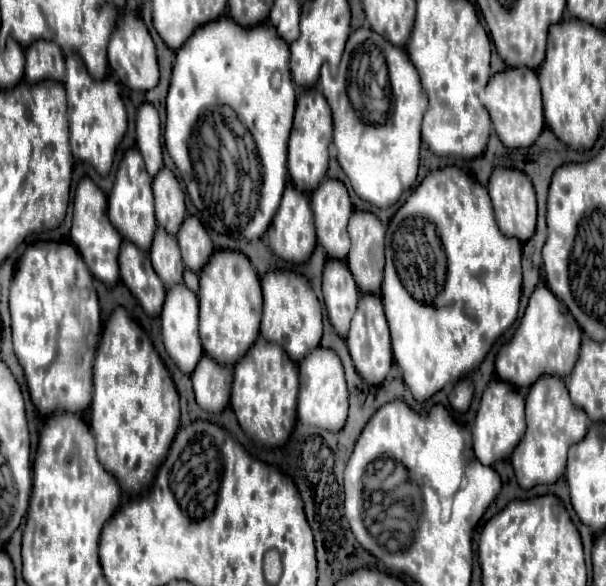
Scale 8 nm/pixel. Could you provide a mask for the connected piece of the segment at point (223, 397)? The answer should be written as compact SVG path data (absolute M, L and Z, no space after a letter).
M202 356L198 368L192 372L196 404L212 414L220 414L230 402L232 368L220 366L208 356Z

